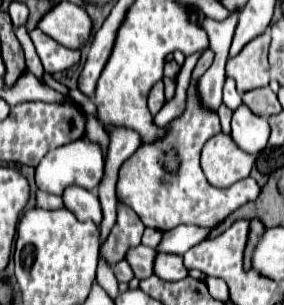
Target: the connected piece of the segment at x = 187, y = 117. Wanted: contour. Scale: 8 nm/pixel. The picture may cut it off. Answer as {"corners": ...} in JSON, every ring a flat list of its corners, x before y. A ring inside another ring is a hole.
{"corners":[[205,50,191,74,191,84,187,88,187,104,185,104,185,110,181,112,181,116,171,120,167,132,157,142,143,144,119,170,117,198,121,202,129,204,147,228,155,228,159,232,171,230,179,224,193,224,199,228,215,228,233,210,255,200,261,192,259,184,251,177,235,182,229,188,215,188,207,182,207,178,199,166,199,156,201,156,203,144,211,136,221,132,217,112,211,112,209,108,205,108,201,104,199,90,197,90,197,80,211,66,211,62,213,62,213,52],[167,152,175,152,175,156,179,158,177,172,167,174,159,168,159,162]]}

